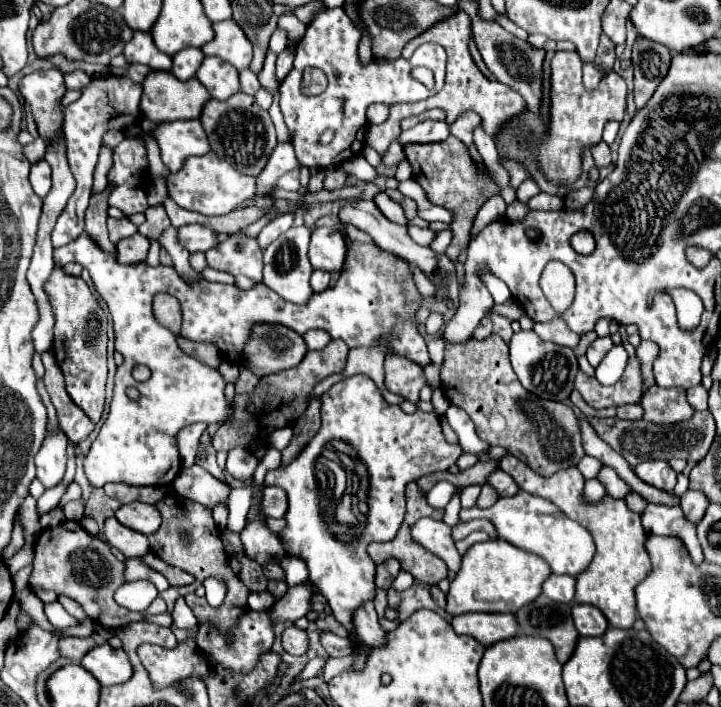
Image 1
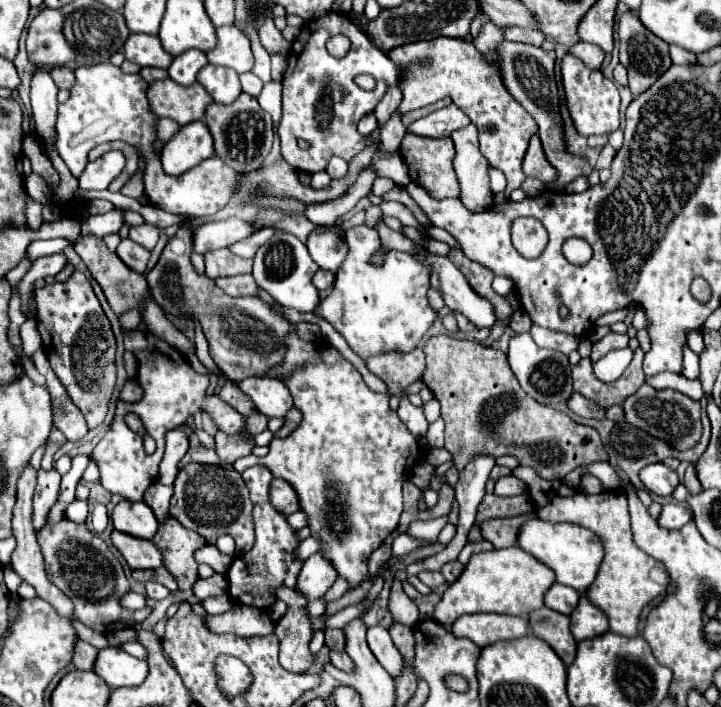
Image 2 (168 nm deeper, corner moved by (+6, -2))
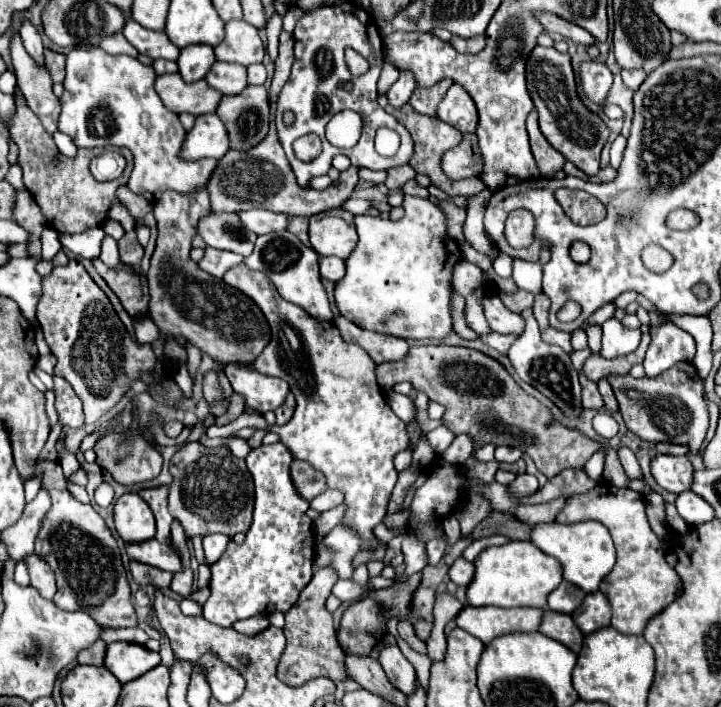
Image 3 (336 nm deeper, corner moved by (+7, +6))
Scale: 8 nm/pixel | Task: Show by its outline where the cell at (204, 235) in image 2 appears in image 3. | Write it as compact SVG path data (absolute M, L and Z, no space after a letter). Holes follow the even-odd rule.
M245 210L245 212L237 212L237 216L241 224L255 234L269 234L275 230L285 230L287 226L285 214L277 214L269 210Z

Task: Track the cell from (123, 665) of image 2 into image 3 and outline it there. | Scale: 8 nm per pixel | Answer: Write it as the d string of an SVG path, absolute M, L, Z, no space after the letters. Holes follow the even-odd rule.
M113 642L113 644L107 644L105 668L121 684L139 678L141 674L145 674L151 668L155 668L159 662L161 662L159 654L147 650L145 646L129 644L129 642Z

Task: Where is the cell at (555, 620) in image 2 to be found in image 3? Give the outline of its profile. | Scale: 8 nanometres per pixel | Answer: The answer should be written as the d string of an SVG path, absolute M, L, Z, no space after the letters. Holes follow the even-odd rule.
M545 610L543 620L539 624L539 632L557 640L557 642L561 642L563 646L567 646L575 654L579 654L579 650L581 650L583 632L575 626L575 622L571 620L569 614Z

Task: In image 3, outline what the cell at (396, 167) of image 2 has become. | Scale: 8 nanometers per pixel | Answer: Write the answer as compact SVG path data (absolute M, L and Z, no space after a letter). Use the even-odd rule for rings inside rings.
M343 2L339 6L325 6L319 10L305 12L305 16L297 22L297 26L293 30L295 62L293 62L293 72L291 72L289 80L281 90L281 96L277 96L275 126L277 126L279 140L283 144L283 150L289 158L291 168L301 186L307 186L309 178L313 178L313 176L327 174L333 156L341 154L341 152L345 152L345 156L351 158L351 164L355 168L369 168L369 170L389 170L395 166L405 166L405 164L409 164L409 156L413 156L413 140L411 140L409 132L405 128L401 128L401 124L391 114L387 114L383 108L379 108L379 104L377 104L377 80L379 80L381 66L383 66L383 44L369 40L369 34L367 34L369 24L371 24L371 16L363 8L359 8L353 2ZM345 48L353 48L365 56L365 60L369 62L367 74L363 74L359 78L349 74L349 70L345 66L345 58L343 58ZM347 108L355 110L363 118L361 140L351 150L335 148L325 138L325 124L337 112L347 110ZM285 110L291 110L295 114L295 124L291 128L287 128L281 120ZM379 128L391 128L401 136L401 146L399 146L397 154L391 158L379 156L373 148L373 138ZM311 132L315 132L321 138L323 152L315 160L303 162L295 156L293 142L299 136L305 136Z

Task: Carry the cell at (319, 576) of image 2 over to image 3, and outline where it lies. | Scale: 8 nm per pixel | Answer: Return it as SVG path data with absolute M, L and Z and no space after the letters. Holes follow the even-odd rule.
M335 526L315 548L315 568L325 568L325 564L333 564L333 570L337 572L339 578L351 578L353 568L351 568L351 560L355 558L355 554L359 552L359 538L351 528L345 526Z

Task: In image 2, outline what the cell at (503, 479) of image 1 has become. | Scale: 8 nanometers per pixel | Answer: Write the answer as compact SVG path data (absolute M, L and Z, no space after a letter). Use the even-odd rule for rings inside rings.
M504 476L496 482L494 494L496 496L518 496L518 494L524 494L526 488L528 486L522 480L518 480L516 476Z

